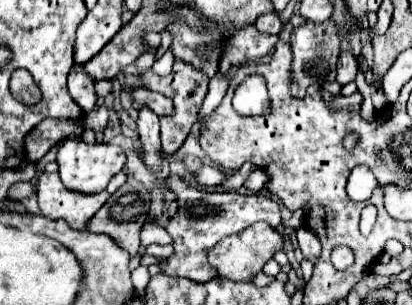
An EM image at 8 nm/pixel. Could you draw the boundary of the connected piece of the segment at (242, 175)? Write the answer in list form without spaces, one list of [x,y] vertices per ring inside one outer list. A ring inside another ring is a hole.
[[[246,163],[242,169],[240,169],[240,173],[234,173],[234,175],[230,175],[226,181],[222,181],[222,187],[224,189],[238,189],[238,187],[242,187],[242,183],[244,183],[244,179],[248,177],[248,173],[252,173],[256,167],[252,165],[252,163]]]

